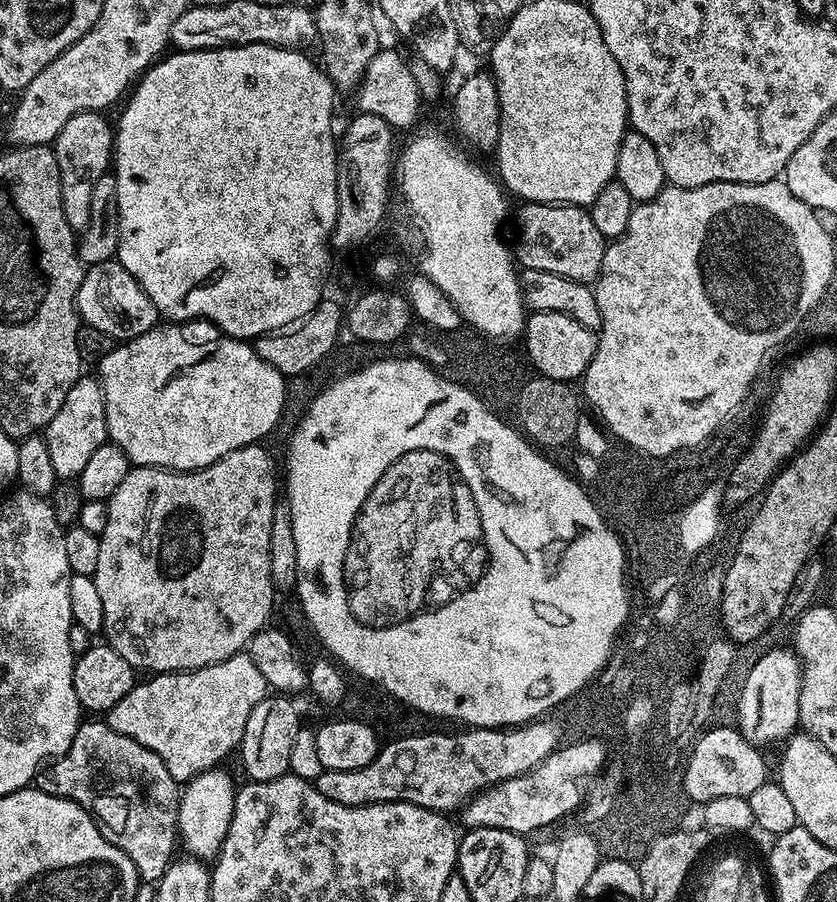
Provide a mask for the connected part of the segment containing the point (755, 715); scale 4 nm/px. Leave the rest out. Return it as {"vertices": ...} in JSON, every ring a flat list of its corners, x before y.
{"vertices":[[772,648,764,652,752,664,744,684,739,685,739,700,735,721,751,736,752,744,776,744,787,741,797,731,800,715,798,698,800,697,800,660,795,651,788,648]]}

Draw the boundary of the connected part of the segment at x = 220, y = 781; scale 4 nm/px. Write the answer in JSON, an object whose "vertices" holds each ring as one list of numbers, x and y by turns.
{"vertices":[[219,767,212,768,208,772,198,774,187,784,183,785,180,794,180,805,178,806,178,818,176,826,178,829,178,840,185,848,189,857,205,862,211,861,220,853,222,842,226,838,226,830,230,830,230,818,234,814,234,802,238,791,237,785,232,785,232,780,226,773,220,772]]}

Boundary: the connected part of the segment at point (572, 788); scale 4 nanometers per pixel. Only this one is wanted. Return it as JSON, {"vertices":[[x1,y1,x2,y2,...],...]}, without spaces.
{"vertices":[[580,738,582,740,578,741,577,744,568,744,565,743,563,746,556,749,556,751,551,752,549,756,544,759,541,764,539,764,536,768,532,769,531,772,527,772,526,774,522,774,518,778,510,778,509,780,502,780,500,783,495,784,492,788,487,788,484,792,479,792,478,795,472,797,471,800,468,801,467,804,464,805,462,809,462,815,464,815,464,825,465,829,470,828,497,828,498,830,510,830,511,832,519,832,521,834,529,834,528,832,536,832,539,828,548,828,551,826,555,820,560,820,563,816,568,816,577,811,581,807,582,801,586,796,586,787,584,788,584,783,587,782,591,776,599,777,601,773,604,771,604,766,606,763,605,757,596,756,600,751,603,750,605,741,600,738]]}

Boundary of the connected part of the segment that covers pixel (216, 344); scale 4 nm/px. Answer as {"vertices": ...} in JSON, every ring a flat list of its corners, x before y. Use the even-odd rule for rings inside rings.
{"vertices":[[189,320,187,322,160,322,155,328,146,330,146,334,136,336,133,340,117,343,106,354,98,365,98,379,102,386,104,405,106,406,106,426,108,440,119,446,126,458,133,465,141,468,170,468,174,472,196,472,200,468,218,462,226,454,238,450,247,444,263,441,276,428,280,415,284,412,284,384,286,378,270,362,257,354,255,347,249,341,237,340,234,336,217,335,217,340,208,340,208,335,214,332,214,325,208,320]]}

